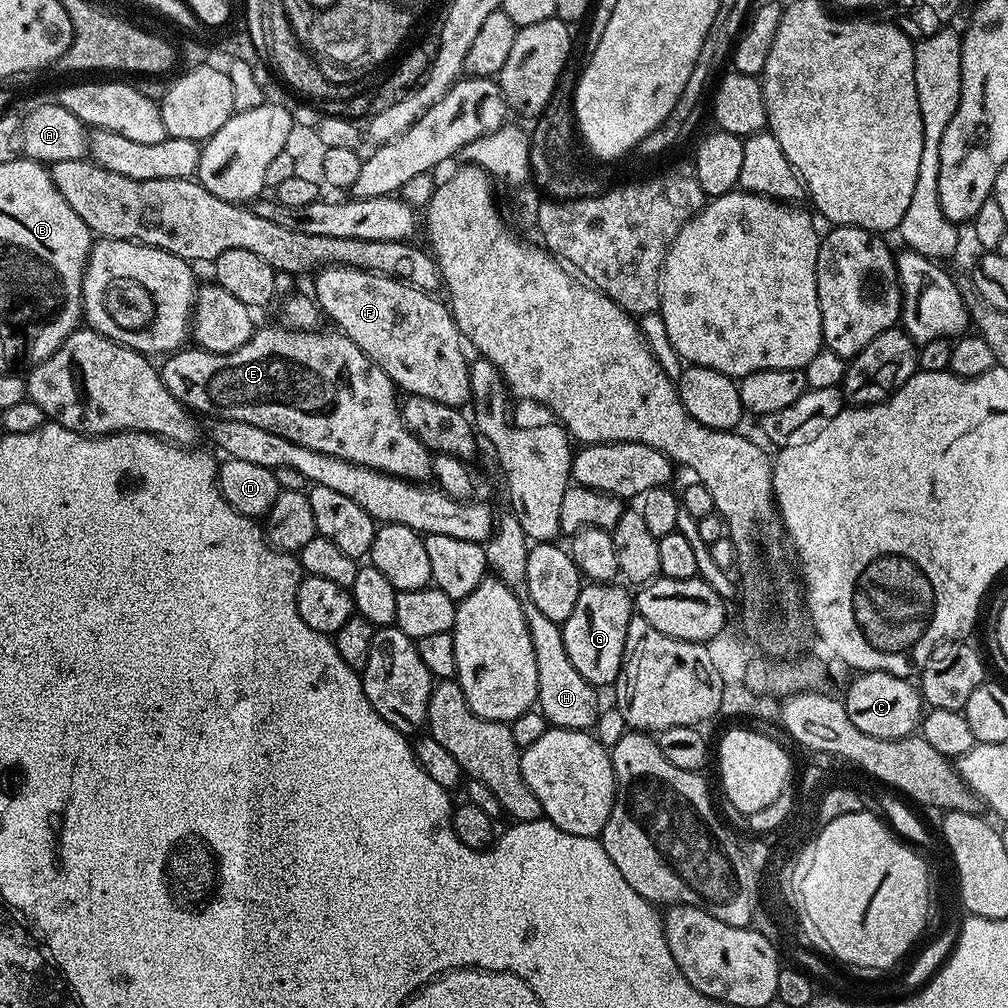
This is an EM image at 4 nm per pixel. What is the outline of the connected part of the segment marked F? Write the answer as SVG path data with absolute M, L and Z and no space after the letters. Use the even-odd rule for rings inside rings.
M340 265L321 269L314 279L314 298L320 310L327 317L329 315L336 322L335 327L347 334L401 391L452 407L460 408L471 401L468 357L466 358L462 350L464 344L451 309L442 300L438 301L438 298L429 292L388 279L384 275Z

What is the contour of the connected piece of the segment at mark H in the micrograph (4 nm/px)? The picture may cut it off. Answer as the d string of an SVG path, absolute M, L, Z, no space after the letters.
M511 514L497 519L491 538L484 544L484 553L488 559L491 575L510 586L510 590L520 600L522 614L530 630L530 642L534 642L534 658L538 662L538 694L536 704L538 711L548 719L554 728L569 728L583 732L591 729L596 715L600 712L600 700L596 697L597 689L578 670L574 670L574 662L570 662L570 654L566 654L564 634L561 625L554 623L528 597L526 586L526 558L530 541L528 535L518 526L518 518Z

